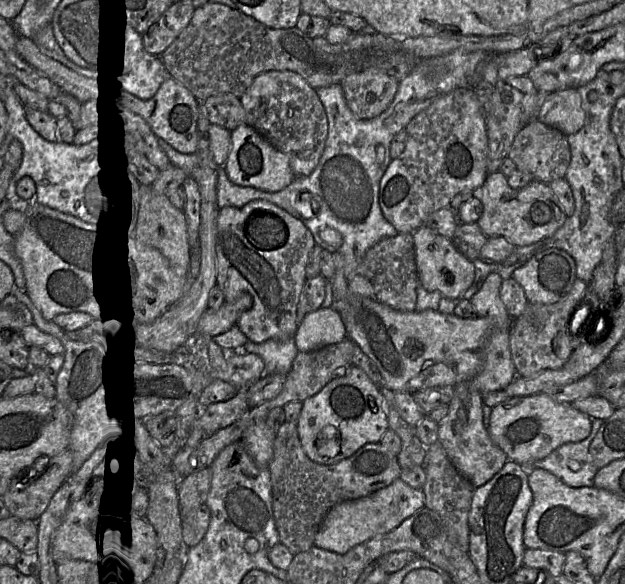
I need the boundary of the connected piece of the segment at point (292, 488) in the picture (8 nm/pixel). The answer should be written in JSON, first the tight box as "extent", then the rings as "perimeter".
{"extent":[268,421,402,555],"perimeter":[[[285,421],[276,430],[273,458],[268,466],[272,510],[280,542],[293,555],[314,546],[315,536],[329,510],[344,501],[368,496],[399,478],[402,468],[381,443],[369,443],[335,464],[319,464],[306,455],[295,424]]]}

